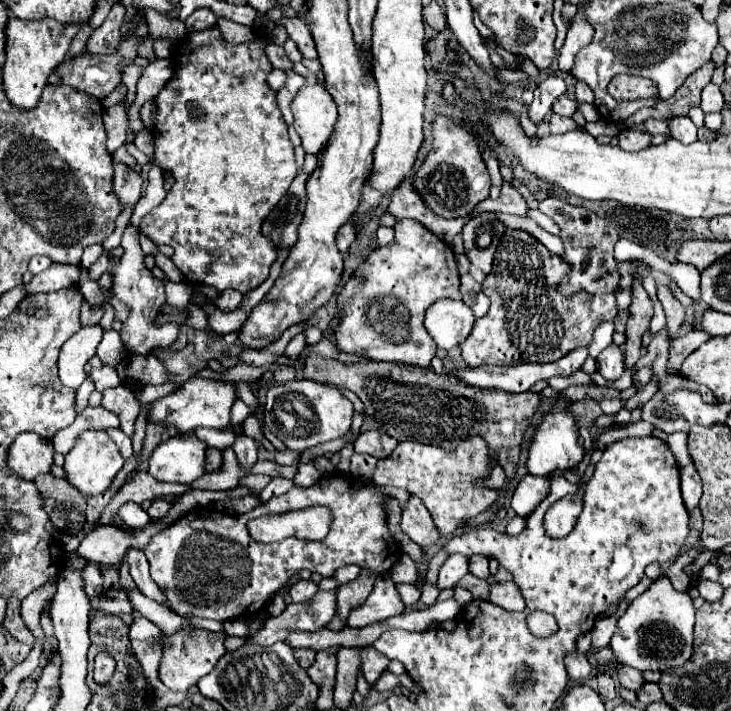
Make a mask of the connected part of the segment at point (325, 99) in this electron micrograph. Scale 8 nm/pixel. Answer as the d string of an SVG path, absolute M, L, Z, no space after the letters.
M304 85L292 99L294 129L306 153L320 153L332 135L338 111L332 95L322 85Z

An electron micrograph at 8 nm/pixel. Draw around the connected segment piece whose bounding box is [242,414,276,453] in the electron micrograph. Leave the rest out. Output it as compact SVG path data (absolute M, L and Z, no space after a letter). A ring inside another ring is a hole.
M253 414L249 415L242 423L244 433L248 437L253 438L260 445L265 447L270 452L276 452L275 447L272 443L266 439L261 433L261 427L258 419L255 418Z

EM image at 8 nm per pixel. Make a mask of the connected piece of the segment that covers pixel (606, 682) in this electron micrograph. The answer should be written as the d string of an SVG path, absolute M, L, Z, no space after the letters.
M608 673L598 675L598 693L600 693L600 695L616 695L614 679L612 679Z

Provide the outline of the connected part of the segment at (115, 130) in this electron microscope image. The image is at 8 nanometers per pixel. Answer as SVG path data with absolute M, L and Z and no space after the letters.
M126 99L104 111L104 125L108 133L108 151L114 153L126 141L126 129L128 129Z

